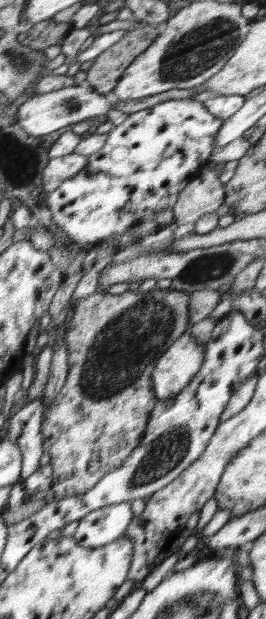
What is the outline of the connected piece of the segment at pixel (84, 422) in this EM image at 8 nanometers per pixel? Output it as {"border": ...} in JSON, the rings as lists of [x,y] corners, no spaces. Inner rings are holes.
{"border":[[[153,288],[148,292],[127,291],[112,295],[96,291],[73,305],[73,317],[65,334],[68,352],[68,373],[59,394],[45,406],[42,416],[44,452],[49,454],[53,473],[50,488],[54,498],[61,500],[92,489],[107,474],[115,470],[140,444],[154,406],[159,401],[152,389],[152,372],[157,359],[177,338],[188,332],[188,302],[190,293],[169,288]]]}

